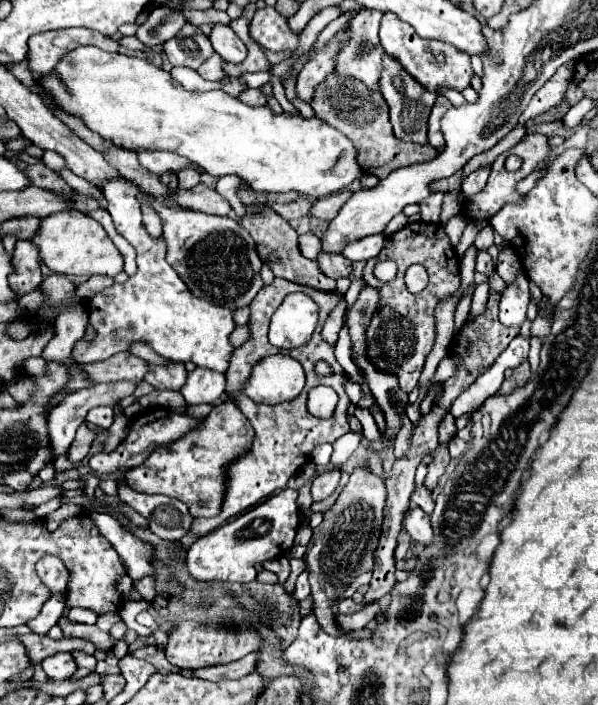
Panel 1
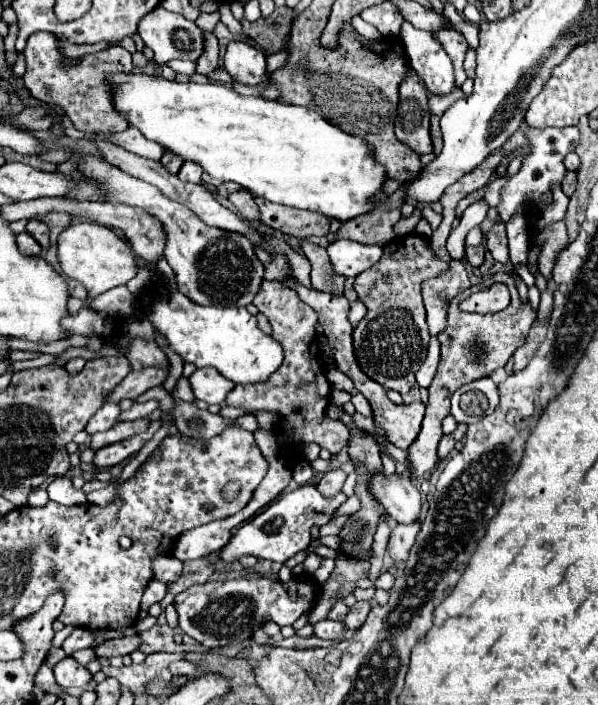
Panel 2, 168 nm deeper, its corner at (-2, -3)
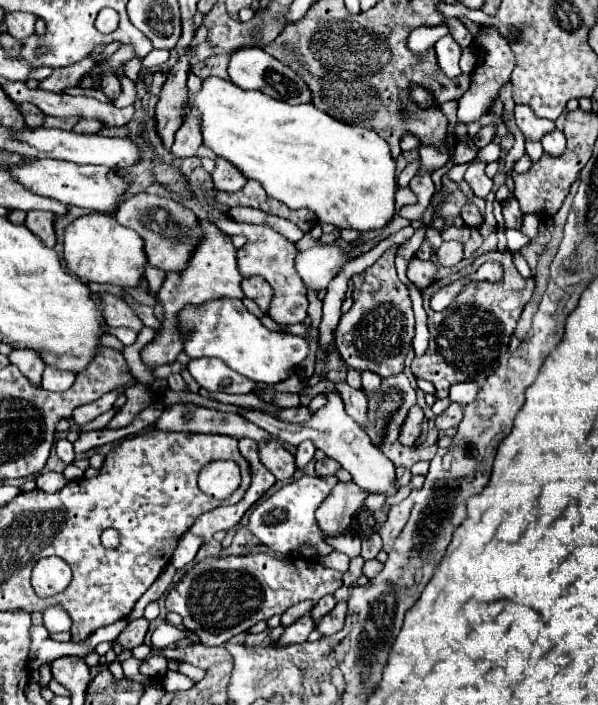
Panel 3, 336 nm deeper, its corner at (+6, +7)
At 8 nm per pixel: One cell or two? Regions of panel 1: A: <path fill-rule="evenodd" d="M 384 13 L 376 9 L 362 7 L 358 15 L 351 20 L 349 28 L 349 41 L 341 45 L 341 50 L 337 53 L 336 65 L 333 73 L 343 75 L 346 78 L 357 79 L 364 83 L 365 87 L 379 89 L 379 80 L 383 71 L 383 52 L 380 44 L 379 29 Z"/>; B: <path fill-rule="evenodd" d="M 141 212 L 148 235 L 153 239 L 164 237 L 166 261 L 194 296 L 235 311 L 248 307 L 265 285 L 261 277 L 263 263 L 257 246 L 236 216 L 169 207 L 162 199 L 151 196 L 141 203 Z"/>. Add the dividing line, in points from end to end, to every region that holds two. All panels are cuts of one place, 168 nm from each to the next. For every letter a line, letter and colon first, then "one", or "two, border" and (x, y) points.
A: one
B: two, border (152, 198), (150, 205), (159, 218), (162, 236)

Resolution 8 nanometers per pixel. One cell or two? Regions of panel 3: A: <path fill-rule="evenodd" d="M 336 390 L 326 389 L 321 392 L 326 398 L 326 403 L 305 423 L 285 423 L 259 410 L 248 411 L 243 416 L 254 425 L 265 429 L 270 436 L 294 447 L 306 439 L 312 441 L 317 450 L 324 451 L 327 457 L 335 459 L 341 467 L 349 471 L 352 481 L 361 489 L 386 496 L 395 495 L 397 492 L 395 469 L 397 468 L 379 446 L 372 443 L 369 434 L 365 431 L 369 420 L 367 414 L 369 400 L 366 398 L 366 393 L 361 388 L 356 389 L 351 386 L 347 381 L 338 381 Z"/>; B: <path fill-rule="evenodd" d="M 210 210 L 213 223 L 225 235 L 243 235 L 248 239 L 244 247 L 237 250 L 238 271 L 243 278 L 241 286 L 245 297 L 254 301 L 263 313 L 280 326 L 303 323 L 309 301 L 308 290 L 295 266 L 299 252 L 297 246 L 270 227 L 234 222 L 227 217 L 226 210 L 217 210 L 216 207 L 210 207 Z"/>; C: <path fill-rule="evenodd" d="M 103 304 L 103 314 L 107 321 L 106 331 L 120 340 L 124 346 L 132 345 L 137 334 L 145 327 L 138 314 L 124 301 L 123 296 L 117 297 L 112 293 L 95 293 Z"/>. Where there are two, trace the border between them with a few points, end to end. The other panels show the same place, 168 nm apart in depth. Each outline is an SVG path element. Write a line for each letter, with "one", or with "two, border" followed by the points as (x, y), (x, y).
A: two, border (338, 390), (345, 411), (364, 428)
B: two, border (243, 278), (259, 275), (269, 285), (272, 295), (267, 313)
C: two, border (107, 325), (114, 327), (125, 326), (137, 333)

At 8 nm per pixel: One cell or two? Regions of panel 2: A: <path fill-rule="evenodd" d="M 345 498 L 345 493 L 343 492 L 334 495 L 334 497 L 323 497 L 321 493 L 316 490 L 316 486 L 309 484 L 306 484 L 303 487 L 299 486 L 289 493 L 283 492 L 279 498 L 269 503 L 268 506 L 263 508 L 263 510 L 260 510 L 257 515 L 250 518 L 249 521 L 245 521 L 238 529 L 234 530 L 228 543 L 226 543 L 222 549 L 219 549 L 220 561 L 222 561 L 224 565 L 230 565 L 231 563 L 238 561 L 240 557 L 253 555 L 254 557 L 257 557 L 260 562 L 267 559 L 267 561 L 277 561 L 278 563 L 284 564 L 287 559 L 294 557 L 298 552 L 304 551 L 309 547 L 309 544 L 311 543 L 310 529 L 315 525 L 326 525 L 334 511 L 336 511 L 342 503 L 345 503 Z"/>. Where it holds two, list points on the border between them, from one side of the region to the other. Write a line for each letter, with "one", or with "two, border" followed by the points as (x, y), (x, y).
A: one

